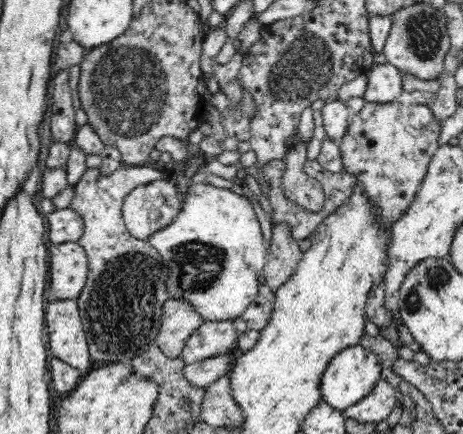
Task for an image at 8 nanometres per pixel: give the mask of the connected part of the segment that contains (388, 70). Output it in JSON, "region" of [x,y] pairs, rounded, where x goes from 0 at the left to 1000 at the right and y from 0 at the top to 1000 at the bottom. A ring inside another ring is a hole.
{"region":[[[849,147],[803,150],[786,171],[790,171],[790,182],[795,182],[795,203],[786,212],[790,235],[851,235],[873,210],[866,168]]]}

